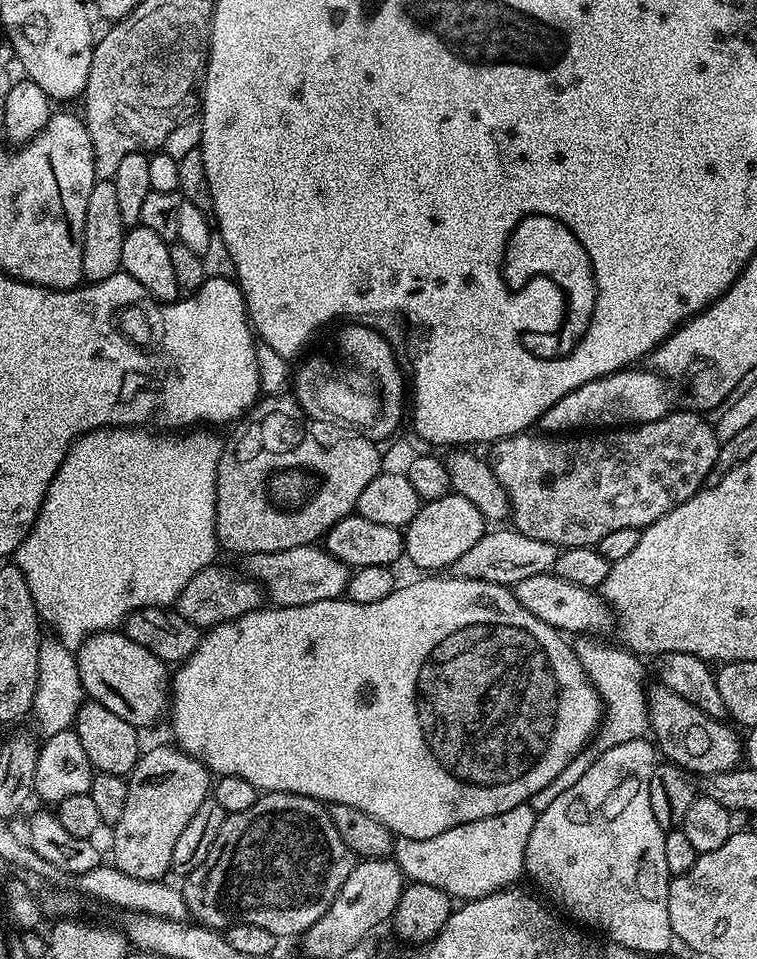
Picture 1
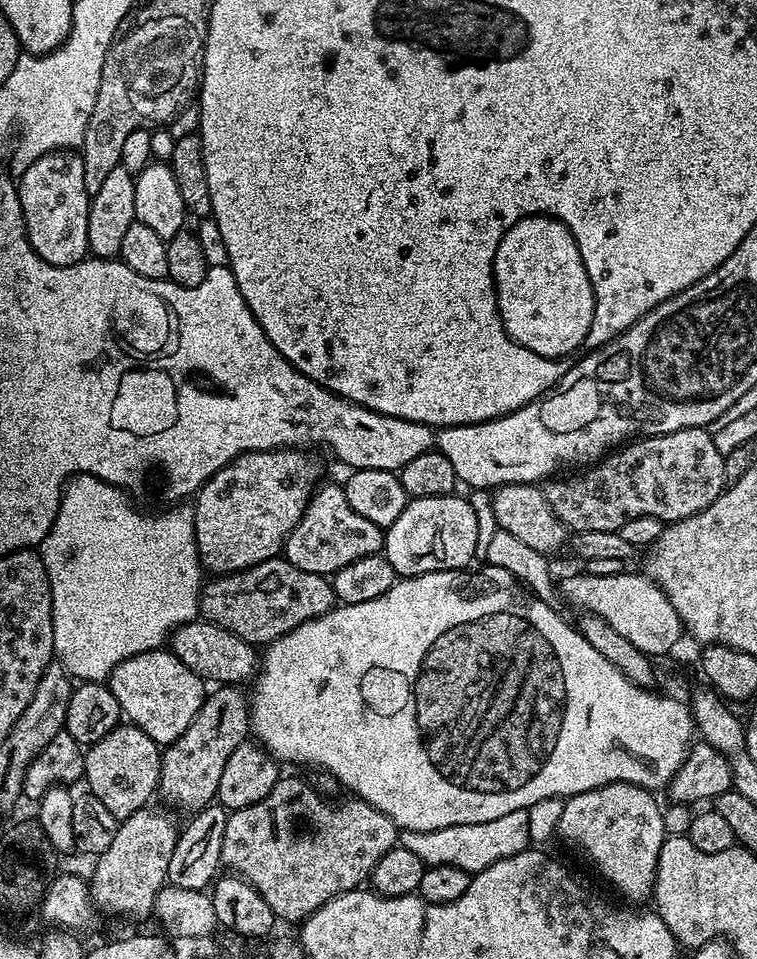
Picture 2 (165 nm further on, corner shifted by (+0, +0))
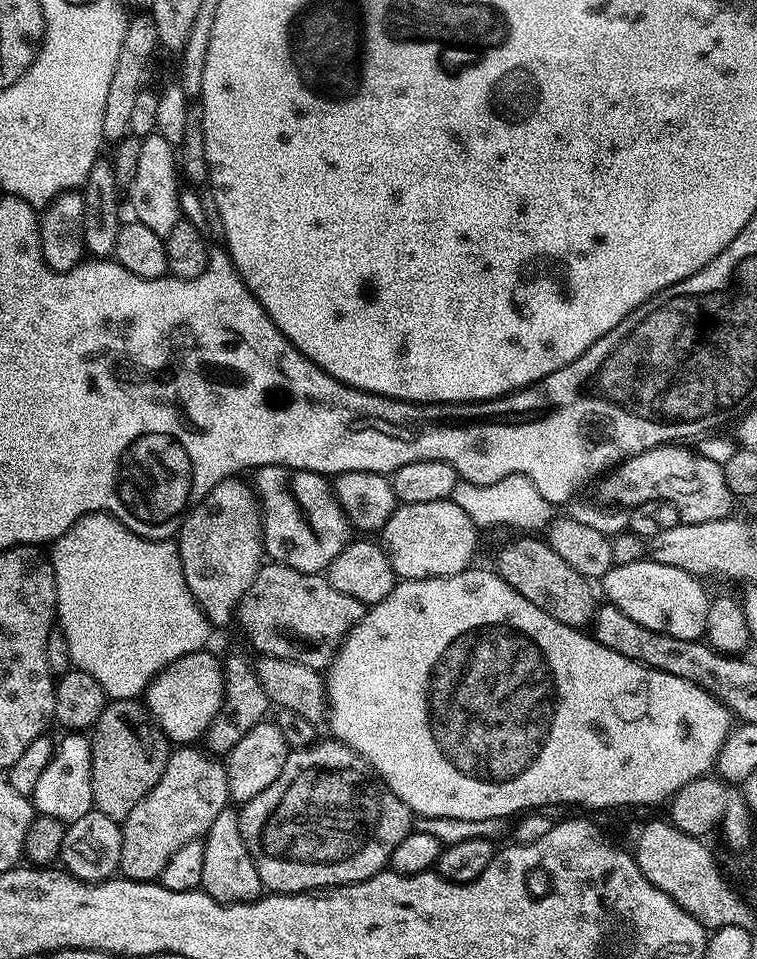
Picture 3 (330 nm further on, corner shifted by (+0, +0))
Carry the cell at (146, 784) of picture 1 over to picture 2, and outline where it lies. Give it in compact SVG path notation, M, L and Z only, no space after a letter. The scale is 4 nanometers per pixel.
M220 686L212 691L205 695L204 705L194 722L186 726L174 743L163 749L160 757L159 795L164 795L173 804L173 809L181 808L187 814L195 814L216 800L218 781L222 779L226 761L250 736L249 697L245 693L243 696L236 686Z

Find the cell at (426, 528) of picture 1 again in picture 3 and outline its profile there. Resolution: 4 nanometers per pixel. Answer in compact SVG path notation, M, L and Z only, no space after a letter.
M451 498L400 504L382 530L382 547L400 580L423 582L428 576L453 576L469 567L476 552L476 535L475 522Z

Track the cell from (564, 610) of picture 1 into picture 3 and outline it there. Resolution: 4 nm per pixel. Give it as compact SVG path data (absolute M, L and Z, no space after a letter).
M641 558L629 564L613 564L611 570L602 577L603 584L603 599L622 610L626 618L634 618L638 626L664 632L670 638L698 640L703 637L710 596L704 593L700 585L703 583L686 570Z

